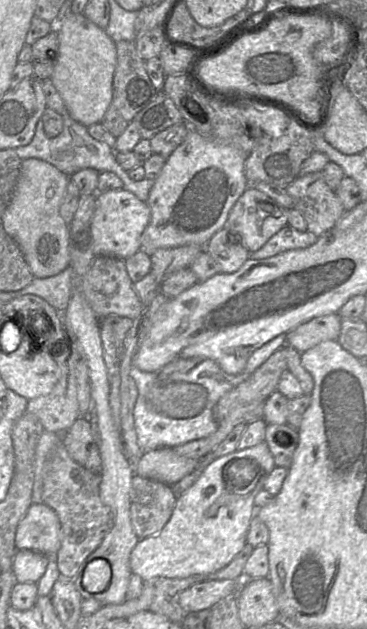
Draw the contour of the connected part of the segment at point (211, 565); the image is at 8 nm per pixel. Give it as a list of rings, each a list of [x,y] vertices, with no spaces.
[[[265,441],[212,459],[196,481],[177,497],[173,513],[162,530],[156,535],[141,539],[135,545],[130,556],[131,572],[143,580],[155,577],[186,578],[208,575],[225,567],[246,544],[251,519],[258,510],[254,504],[255,496],[263,489],[265,480],[275,466],[273,455]]]

